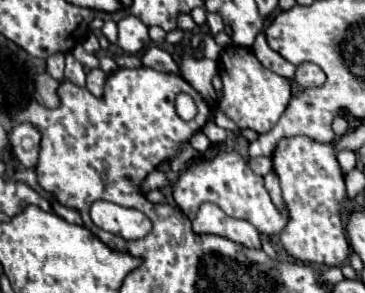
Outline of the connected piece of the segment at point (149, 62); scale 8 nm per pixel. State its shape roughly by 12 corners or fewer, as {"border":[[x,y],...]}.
{"border":[[150,46],[140,56],[142,66],[180,74],[178,64],[160,46]]}

